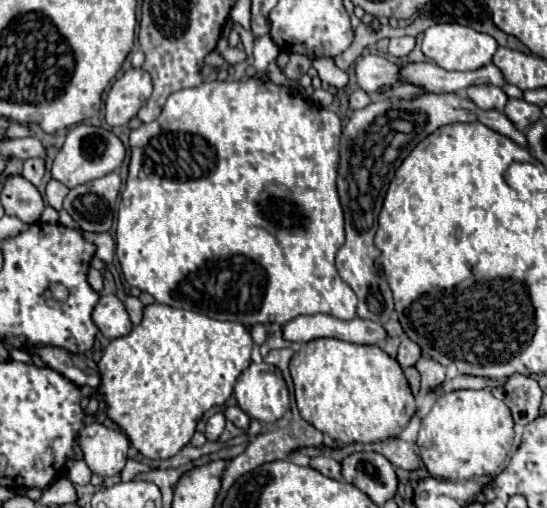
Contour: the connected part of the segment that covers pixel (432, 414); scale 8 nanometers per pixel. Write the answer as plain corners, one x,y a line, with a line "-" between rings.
454,390
448,394
440,394
432,410
422,418
416,444
418,444
418,454
422,462
426,464
428,472
436,478
464,482
478,476
492,476
504,466
508,454
512,452
514,420
508,406
502,400
494,398
490,390

